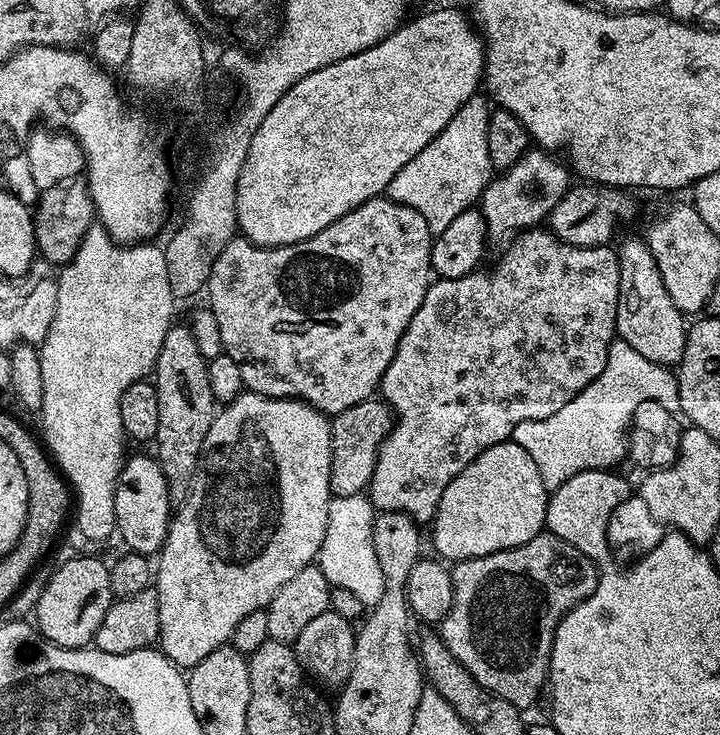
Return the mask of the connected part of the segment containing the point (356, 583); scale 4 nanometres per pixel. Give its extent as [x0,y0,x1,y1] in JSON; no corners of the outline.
[318,495,386,606]

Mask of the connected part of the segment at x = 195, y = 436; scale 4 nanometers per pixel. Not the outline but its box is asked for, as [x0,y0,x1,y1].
[154,326,218,502]

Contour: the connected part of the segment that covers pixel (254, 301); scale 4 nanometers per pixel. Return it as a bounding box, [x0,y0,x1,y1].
[206,198,434,418]

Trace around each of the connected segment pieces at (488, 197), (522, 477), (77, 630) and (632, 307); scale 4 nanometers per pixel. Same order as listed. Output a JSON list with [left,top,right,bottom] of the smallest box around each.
[[478,150,570,237],[431,442,550,562],[34,556,114,648],[616,240,688,366]]

